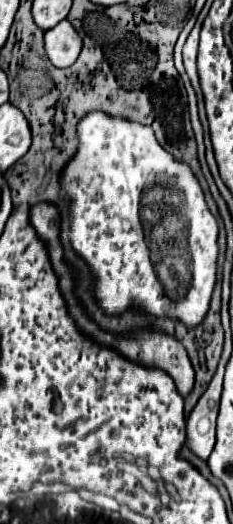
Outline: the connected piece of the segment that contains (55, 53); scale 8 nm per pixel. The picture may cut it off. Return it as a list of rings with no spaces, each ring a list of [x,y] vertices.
[[[69,21],[57,23],[53,29],[45,31],[45,53],[55,67],[71,67],[71,63],[79,57],[83,47],[81,37],[69,25]]]

